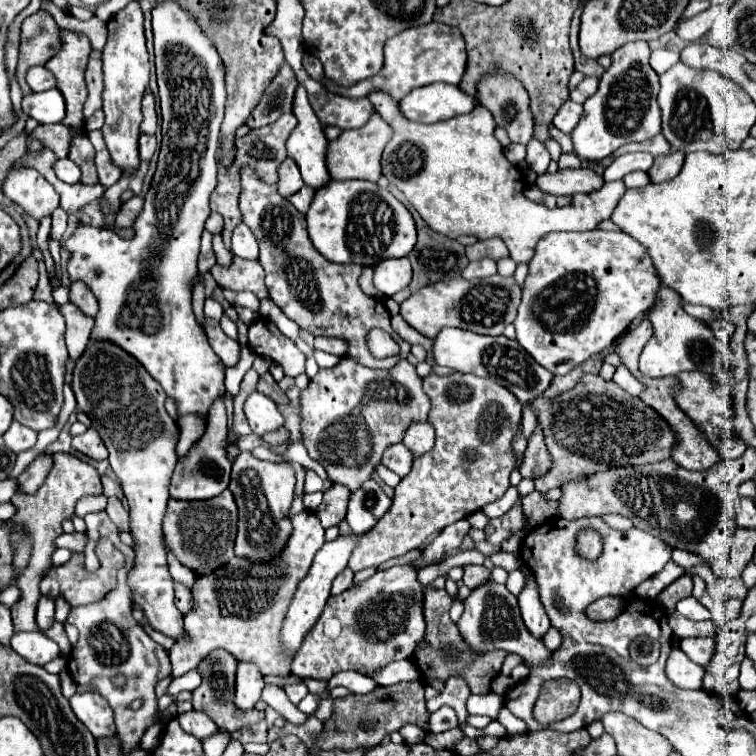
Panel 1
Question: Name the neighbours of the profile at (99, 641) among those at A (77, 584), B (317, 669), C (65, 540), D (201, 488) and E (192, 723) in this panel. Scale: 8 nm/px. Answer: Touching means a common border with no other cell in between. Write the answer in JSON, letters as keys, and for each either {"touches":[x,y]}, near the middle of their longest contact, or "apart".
{"A":{"touches":[113,587]},"B":"apart","C":{"touches":[86,541]},"D":"apart","E":"apart"}

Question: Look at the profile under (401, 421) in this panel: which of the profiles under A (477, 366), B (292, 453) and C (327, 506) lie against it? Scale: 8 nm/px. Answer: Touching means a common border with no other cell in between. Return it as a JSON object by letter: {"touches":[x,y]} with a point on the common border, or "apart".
{"A":"apart","B":{"touches":[313,458]},"C":{"touches":[344,485]}}

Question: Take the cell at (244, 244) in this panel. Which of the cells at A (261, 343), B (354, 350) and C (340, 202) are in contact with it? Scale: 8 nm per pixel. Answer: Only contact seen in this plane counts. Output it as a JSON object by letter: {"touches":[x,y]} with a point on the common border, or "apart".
{"A":"apart","B":{"touches":[255,237]},"C":"apart"}

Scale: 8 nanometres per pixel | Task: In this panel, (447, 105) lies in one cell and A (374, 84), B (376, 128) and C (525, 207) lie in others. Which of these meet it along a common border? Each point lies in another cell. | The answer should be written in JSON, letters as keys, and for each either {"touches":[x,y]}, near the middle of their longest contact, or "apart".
{"A":{"touches":[428,84]},"B":"apart","C":{"touches":[430,122]}}

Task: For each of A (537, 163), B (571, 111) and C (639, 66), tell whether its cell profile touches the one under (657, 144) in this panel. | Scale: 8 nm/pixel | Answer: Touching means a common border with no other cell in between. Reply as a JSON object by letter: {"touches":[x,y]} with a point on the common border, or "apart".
{"A":"apart","B":"apart","C":{"touches":[635,141]}}

